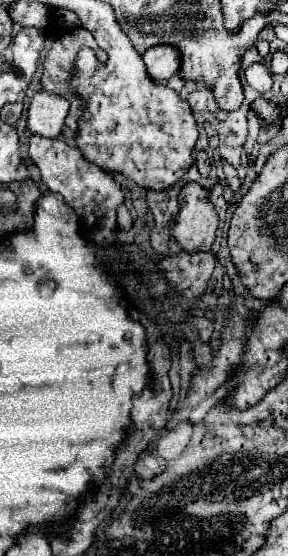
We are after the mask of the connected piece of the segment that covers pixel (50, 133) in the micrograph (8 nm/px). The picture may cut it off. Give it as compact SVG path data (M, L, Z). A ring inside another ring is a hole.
M38 91L28 109L28 127L44 137L58 137L64 117L68 113L68 101L56 95L44 95Z

